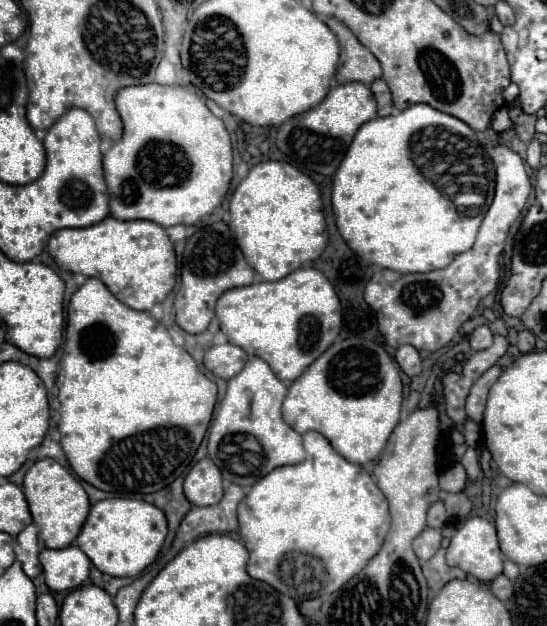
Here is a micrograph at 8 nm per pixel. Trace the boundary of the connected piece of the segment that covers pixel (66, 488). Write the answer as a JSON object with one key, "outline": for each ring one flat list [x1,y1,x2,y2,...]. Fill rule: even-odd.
{"outline":[[40,459,36,461,26,477,24,477,24,495,30,507,30,513,34,517,34,523,38,527,38,543,40,547,48,549,62,549,74,543,78,537,88,511,90,511,90,501,84,491,84,487,78,483,78,479,64,469,60,463,54,459]]}

